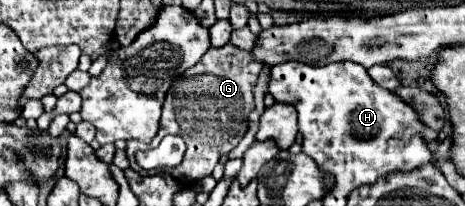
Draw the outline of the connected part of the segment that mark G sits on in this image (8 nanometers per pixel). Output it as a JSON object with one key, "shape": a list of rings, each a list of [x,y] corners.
{"shape":[[[230,43],[220,49],[210,47],[206,55],[194,67],[186,69],[182,77],[176,79],[170,87],[162,107],[160,131],[150,144],[134,139],[126,141],[126,155],[130,167],[138,173],[140,165],[135,160],[136,152],[146,150],[146,146],[158,146],[164,135],[174,133],[184,137],[188,151],[178,167],[164,171],[174,175],[174,179],[178,179],[178,183],[182,185],[194,185],[206,175],[212,175],[212,169],[220,161],[220,157],[228,155],[248,129],[248,115],[254,109],[252,89],[258,81],[260,69],[262,63],[258,63],[258,59],[250,59],[250,51],[238,49]]]}

